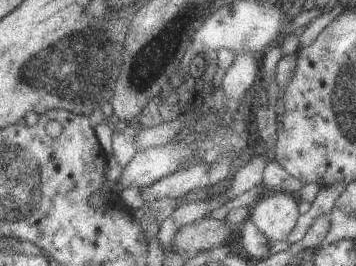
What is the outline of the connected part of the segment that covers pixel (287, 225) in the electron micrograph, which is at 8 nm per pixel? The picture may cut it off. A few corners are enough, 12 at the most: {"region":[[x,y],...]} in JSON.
{"region":[[269,191],[248,219],[269,240],[286,240],[299,216],[289,193]]}

